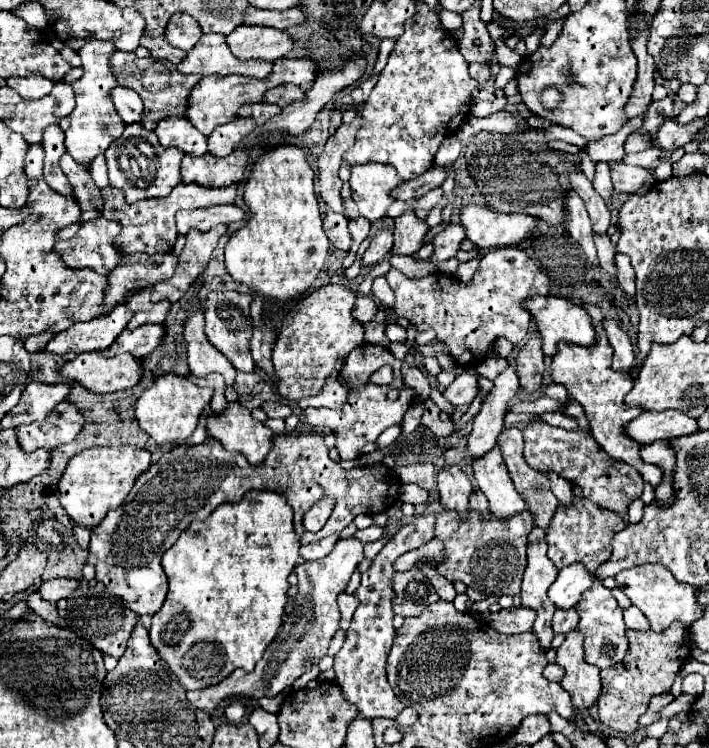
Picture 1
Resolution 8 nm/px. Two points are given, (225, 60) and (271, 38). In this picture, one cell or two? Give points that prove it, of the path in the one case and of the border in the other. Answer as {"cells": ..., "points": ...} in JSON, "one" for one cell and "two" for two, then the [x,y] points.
{"cells":"two","points":[[226,36],[227,45],[229,46],[229,49],[231,49],[235,57],[238,57],[242,60],[262,59],[263,61],[272,62]]}

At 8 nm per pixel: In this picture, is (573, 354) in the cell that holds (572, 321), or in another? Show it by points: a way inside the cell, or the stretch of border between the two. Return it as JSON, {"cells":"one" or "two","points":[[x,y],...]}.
{"cells":"two","points":[[554,355],[557,354],[559,343],[562,342],[579,344],[583,347],[593,347]]}

